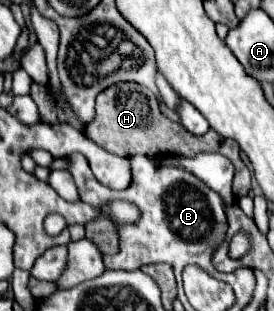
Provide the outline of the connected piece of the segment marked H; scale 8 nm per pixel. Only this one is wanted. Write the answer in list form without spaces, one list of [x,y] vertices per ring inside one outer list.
[[[120,82],[114,86],[108,86],[106,90],[102,90],[96,98],[96,118],[94,122],[86,128],[86,136],[96,142],[100,148],[104,148],[110,154],[116,156],[152,156],[152,158],[160,158],[164,154],[168,156],[192,156],[192,154],[200,154],[200,152],[218,152],[222,156],[226,156],[234,168],[234,182],[232,182],[232,192],[236,198],[242,198],[250,192],[250,176],[248,176],[248,168],[240,158],[240,148],[234,140],[222,138],[220,134],[216,134],[214,130],[210,130],[204,136],[192,136],[190,132],[182,130],[180,124],[170,122],[168,118],[164,118],[160,114],[158,108],[158,100],[154,96],[152,90],[136,84],[136,82]]]

